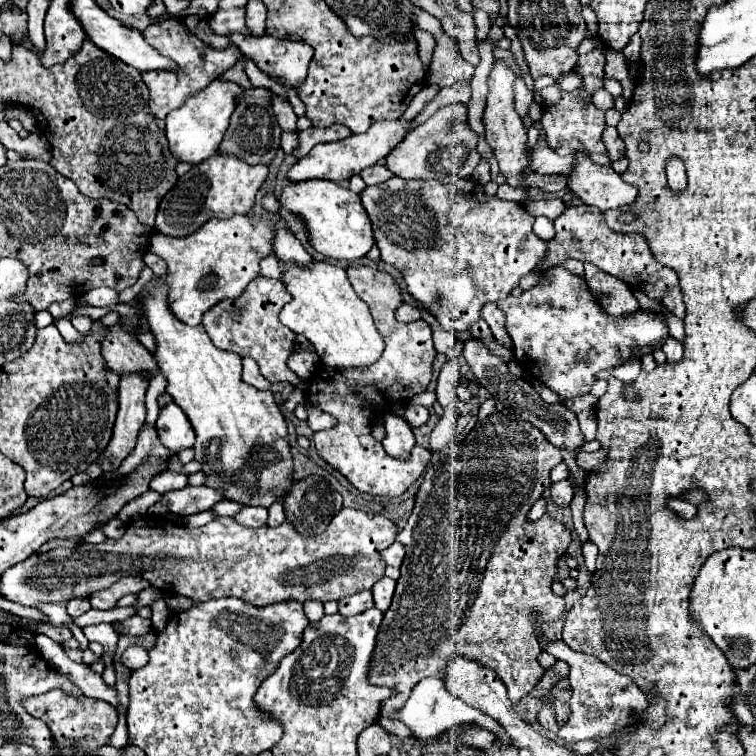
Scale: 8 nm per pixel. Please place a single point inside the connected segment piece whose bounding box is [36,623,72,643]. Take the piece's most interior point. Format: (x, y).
(60, 634)

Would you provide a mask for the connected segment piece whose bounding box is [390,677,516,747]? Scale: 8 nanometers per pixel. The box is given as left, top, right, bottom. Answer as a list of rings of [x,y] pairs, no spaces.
[[[424,677],[422,681],[418,681],[416,687],[412,689],[408,701],[404,703],[404,707],[398,709],[398,711],[394,711],[390,715],[390,719],[402,721],[412,731],[412,735],[416,739],[434,739],[440,733],[452,729],[454,725],[460,725],[460,723],[466,723],[466,721],[476,721],[482,729],[488,729],[488,731],[495,733],[497,738],[507,747],[516,747],[504,729],[498,723],[494,723],[494,719],[490,719],[488,715],[482,715],[478,709],[466,705],[462,699],[458,699],[450,691],[446,691],[446,685],[444,685],[442,679],[434,679],[434,677]]]

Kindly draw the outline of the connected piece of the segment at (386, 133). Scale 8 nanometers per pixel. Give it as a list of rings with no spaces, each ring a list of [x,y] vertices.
[[[378,121],[366,133],[350,135],[350,137],[346,137],[342,141],[334,141],[334,143],[318,143],[316,147],[310,149],[310,153],[306,157],[298,159],[288,169],[286,179],[290,183],[300,183],[300,181],[308,181],[308,179],[328,179],[328,181],[350,179],[352,175],[360,173],[362,169],[384,159],[390,153],[390,149],[396,147],[404,139],[404,135],[410,131],[408,125],[410,123],[402,123],[402,121]]]

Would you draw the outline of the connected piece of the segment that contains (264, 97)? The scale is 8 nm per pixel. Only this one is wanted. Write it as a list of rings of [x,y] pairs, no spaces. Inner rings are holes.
[[[266,87],[242,89],[242,93],[238,95],[238,101],[236,101],[236,109],[232,113],[232,119],[230,119],[230,127],[220,143],[220,151],[234,153],[234,155],[246,159],[248,163],[270,165],[270,161],[276,155],[274,151],[278,151],[278,147],[280,147],[280,133],[282,133],[282,129],[278,127],[274,113],[272,113],[270,89],[266,89]]]

